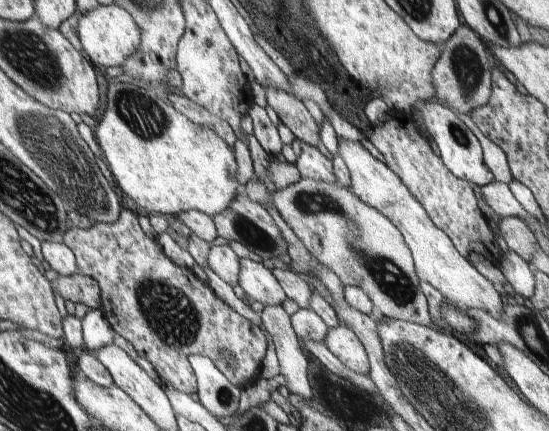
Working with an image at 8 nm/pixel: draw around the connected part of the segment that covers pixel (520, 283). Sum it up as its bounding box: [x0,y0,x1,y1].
[498,250,533,298]

